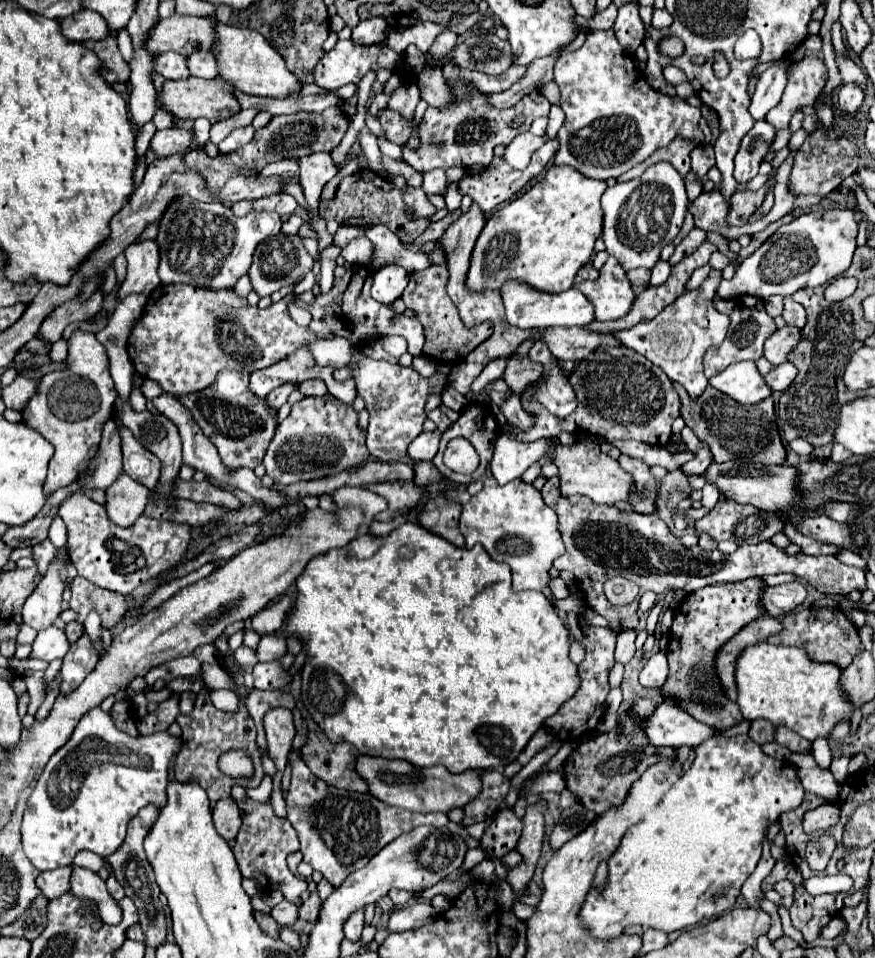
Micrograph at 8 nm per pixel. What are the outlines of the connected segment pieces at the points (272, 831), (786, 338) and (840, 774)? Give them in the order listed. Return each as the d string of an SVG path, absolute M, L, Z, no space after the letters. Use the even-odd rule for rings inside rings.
M244 798L238 802L238 808L242 812L242 828L236 836L234 856L238 860L242 876L256 880L262 894L270 894L272 890L280 890L284 894L284 900L288 900L296 906L302 906L300 894L308 888L308 884L304 878L294 876L286 866L288 852L298 850L296 830L292 830L292 824L286 818L276 816L272 802L258 802L252 798Z
M784 326L772 334L772 338L766 340L764 344L764 356L774 364L780 366L782 362L788 360L788 354L800 344L802 340L802 330L796 326Z
M841 757L838 760L833 760L830 765L830 770L838 778L845 778L848 775L848 764L850 758Z

